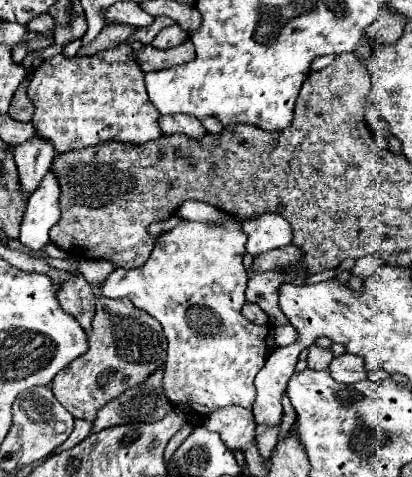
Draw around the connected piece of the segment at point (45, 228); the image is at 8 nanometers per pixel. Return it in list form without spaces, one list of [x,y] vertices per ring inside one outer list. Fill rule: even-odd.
[[[48,170],[38,190],[30,196],[24,212],[20,242],[32,250],[40,250],[50,242],[48,232],[60,220],[60,184],[56,172]]]

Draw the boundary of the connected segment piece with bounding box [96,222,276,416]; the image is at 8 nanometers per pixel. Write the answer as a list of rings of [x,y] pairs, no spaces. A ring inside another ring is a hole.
[[[182,222],[160,236],[144,266],[134,270],[114,270],[96,288],[96,296],[130,298],[136,308],[146,310],[162,324],[168,338],[168,358],[162,380],[164,394],[172,404],[186,406],[194,416],[210,416],[214,410],[226,406],[242,406],[252,410],[256,398],[254,376],[276,348],[272,326],[260,326],[242,316],[244,290],[248,282],[248,274],[242,264],[244,246],[246,236],[240,232],[238,224],[228,222],[224,226],[216,226]]]

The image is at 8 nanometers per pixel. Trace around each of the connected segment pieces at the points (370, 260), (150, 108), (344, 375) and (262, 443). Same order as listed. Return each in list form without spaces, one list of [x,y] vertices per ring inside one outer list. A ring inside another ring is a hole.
[[[370,254],[370,256],[360,258],[360,260],[354,264],[352,274],[360,276],[360,278],[368,278],[368,276],[370,276],[372,272],[376,272],[382,264],[384,264],[384,262],[382,262],[382,258],[380,258],[378,254]]]
[[[130,40],[94,56],[68,58],[56,54],[44,60],[36,68],[26,94],[36,108],[32,116],[36,132],[52,140],[56,152],[98,146],[108,140],[142,146],[164,136],[158,124],[160,112],[148,100],[144,70],[132,56]]]
[[[342,354],[338,358],[332,360],[330,364],[330,374],[334,380],[344,382],[344,384],[352,384],[352,382],[360,382],[366,378],[368,370],[364,366],[364,358],[362,356],[354,356],[354,354]]]
[[[256,424],[256,440],[258,440],[258,448],[262,452],[262,458],[270,458],[272,448],[278,440],[278,432],[280,426],[266,426],[266,424]]]

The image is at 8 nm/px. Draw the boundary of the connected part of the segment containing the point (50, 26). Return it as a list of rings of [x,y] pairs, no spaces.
[[[48,12],[36,16],[36,18],[28,24],[28,30],[30,30],[32,34],[38,34],[38,36],[46,36],[46,34],[52,32],[54,28],[56,28],[56,20],[54,20]]]

